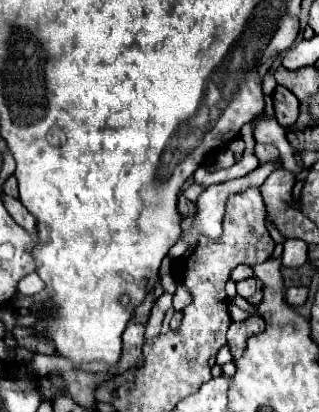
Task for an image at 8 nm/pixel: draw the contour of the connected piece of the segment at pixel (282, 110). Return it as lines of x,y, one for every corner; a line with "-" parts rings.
280,84
276,86
276,92
274,92
274,112
276,112
278,124
284,128
290,128
298,120
298,114
300,114
298,98

